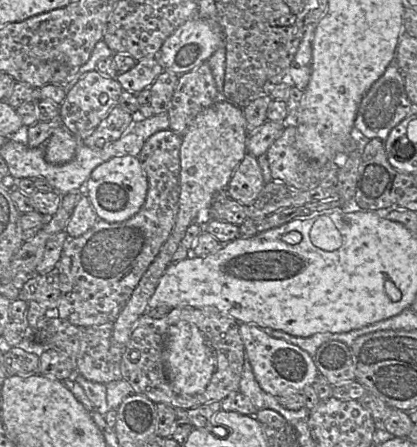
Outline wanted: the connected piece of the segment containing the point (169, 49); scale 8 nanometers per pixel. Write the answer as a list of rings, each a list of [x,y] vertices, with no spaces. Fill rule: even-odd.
[[[193,17],[164,41],[156,57],[164,71],[181,75],[207,62],[221,45],[224,41],[218,22]]]

